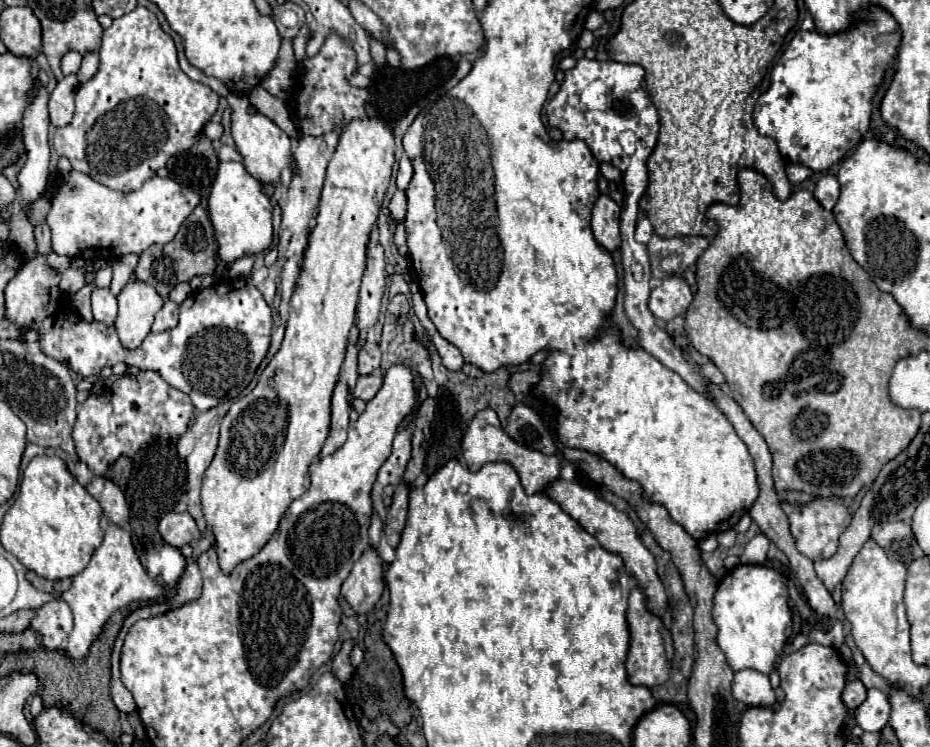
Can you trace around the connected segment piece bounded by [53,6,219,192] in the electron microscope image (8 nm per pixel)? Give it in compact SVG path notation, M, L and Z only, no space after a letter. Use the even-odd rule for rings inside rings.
M137 6L133 12L113 20L111 28L103 32L99 58L99 72L91 80L79 84L75 92L75 116L71 124L55 130L53 148L59 156L69 158L75 170L85 172L99 184L113 190L131 192L155 176L155 172L165 166L169 156L193 146L195 136L217 110L219 96L209 86L189 80L189 76L179 68L173 38L161 30L157 16L143 6Z

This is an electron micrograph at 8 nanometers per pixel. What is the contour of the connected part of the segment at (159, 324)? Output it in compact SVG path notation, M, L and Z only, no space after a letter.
M165 300L165 304L161 306L161 310L155 314L155 322L151 326L153 332L163 332L167 328L173 328L177 324L177 316L179 316L179 304L175 304L173 300Z

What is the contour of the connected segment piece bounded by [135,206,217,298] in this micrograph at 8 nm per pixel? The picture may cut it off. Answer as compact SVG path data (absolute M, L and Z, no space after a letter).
M197 206L171 242L153 244L141 254L135 274L137 280L151 284L161 294L161 298L167 298L177 284L191 282L191 278L195 276L211 276L215 270L217 270L217 240L213 224L209 220L207 210L203 206Z

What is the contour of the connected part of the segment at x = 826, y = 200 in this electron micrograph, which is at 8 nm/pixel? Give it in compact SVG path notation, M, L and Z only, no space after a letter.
M825 174L815 186L815 198L825 210L831 210L839 198L839 182L833 174Z

